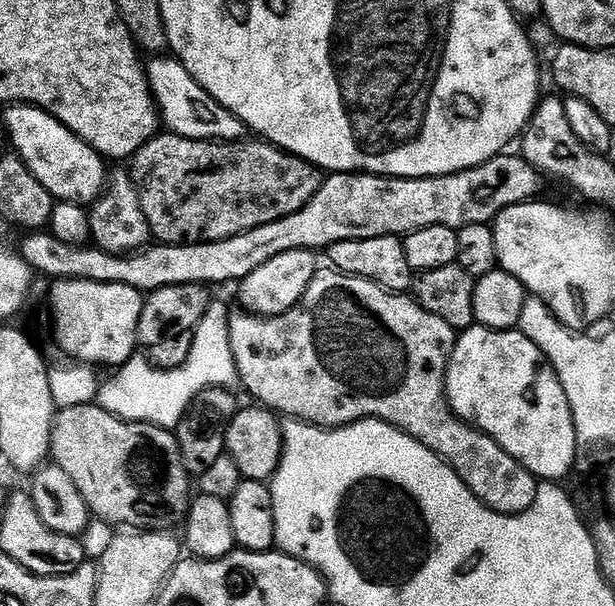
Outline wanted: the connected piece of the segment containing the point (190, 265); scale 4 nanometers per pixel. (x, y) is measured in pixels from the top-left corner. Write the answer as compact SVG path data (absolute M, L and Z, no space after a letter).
M500 154L494 156L476 168L467 168L463 172L454 172L448 176L376 176L358 172L340 172L331 174L324 179L323 185L317 190L314 198L297 214L289 214L289 218L281 218L277 222L269 222L269 226L257 226L245 234L237 234L233 238L225 238L208 244L161 244L148 246L134 254L114 256L94 246L74 248L61 238L51 235L47 230L35 230L23 240L21 255L32 273L51 276L57 280L88 280L89 282L105 282L106 284L124 284L133 286L144 294L156 292L165 286L181 284L227 284L243 280L257 266L265 266L269 258L277 258L277 254L285 254L289 250L305 248L308 250L326 250L332 244L346 240L364 240L365 238L381 238L382 236L404 237L409 232L416 232L425 226L449 226L453 229L467 227L470 224L490 225L495 217L501 215L509 206L525 204L536 199L539 192L541 174L522 155Z

